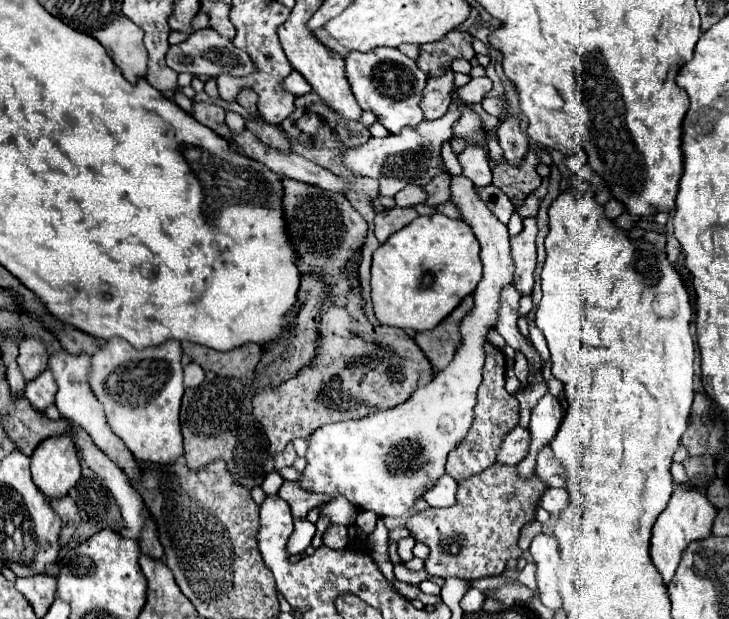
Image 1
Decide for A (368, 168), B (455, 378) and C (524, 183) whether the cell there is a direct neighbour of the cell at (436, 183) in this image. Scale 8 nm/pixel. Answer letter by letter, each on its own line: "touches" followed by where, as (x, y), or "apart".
A: touches (431, 179)
B: touches (449, 188)
C: apart

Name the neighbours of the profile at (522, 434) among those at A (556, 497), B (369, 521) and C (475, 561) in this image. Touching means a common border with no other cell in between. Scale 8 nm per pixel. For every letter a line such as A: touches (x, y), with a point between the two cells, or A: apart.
A: apart
B: apart
C: touches (505, 463)

